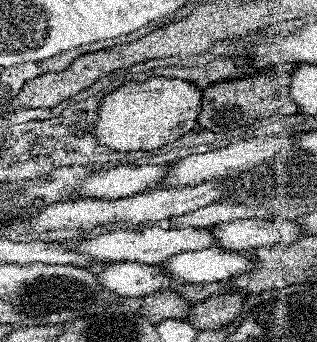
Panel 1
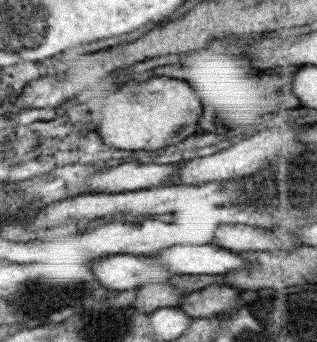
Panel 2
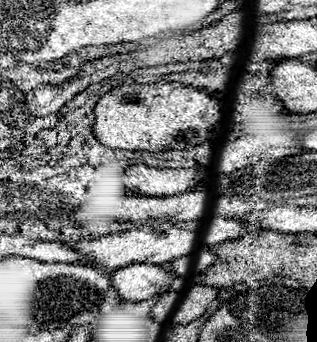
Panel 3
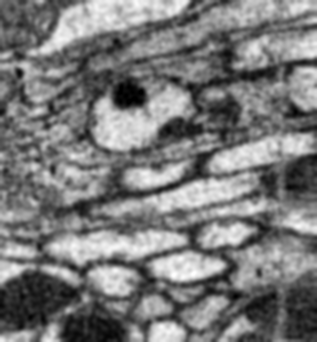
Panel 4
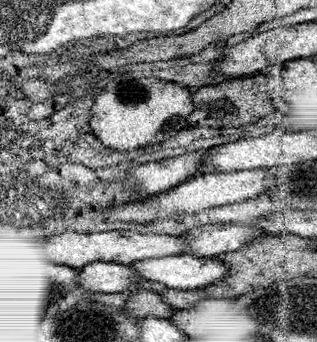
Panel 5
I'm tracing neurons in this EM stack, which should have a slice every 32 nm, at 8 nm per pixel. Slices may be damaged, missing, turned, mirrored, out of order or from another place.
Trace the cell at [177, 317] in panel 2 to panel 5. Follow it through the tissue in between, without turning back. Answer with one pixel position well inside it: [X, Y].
[156, 335]

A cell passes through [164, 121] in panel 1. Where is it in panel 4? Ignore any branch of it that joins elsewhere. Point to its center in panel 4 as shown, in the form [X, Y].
[131, 116]

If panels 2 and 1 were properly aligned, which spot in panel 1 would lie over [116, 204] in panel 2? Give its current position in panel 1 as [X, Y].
[116, 210]

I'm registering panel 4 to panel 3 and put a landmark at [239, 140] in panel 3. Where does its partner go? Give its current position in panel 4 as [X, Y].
[258, 137]

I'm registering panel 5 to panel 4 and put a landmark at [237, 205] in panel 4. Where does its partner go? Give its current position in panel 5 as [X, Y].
[238, 208]

